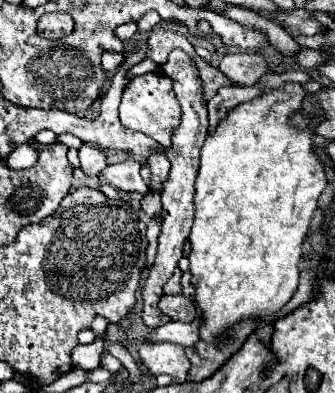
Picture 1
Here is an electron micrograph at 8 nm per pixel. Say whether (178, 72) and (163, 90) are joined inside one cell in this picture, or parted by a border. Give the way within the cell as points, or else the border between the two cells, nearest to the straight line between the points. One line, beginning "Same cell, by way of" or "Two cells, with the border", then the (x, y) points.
Two cells, with the border (164, 75), (169, 76), (173, 81), (173, 90), (182, 110), (181, 123), (173, 134), (172, 144), (169, 146), (169, 149), (166, 149)

